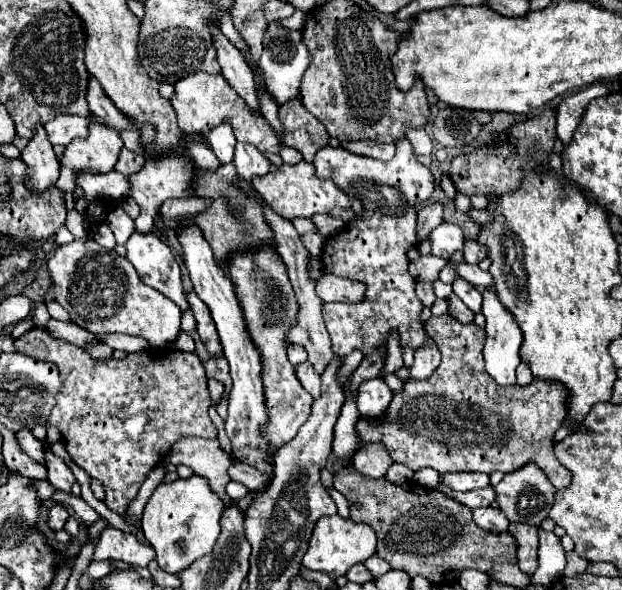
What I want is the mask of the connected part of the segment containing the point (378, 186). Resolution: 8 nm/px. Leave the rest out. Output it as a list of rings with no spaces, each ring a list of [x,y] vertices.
[[[408,139],[396,143],[396,155],[390,161],[378,161],[364,155],[354,155],[342,147],[322,147],[316,153],[316,175],[320,179],[332,179],[348,197],[358,199],[364,209],[380,211],[384,215],[400,215],[408,207],[426,203],[434,191],[434,175],[428,167],[418,163],[412,155]]]

